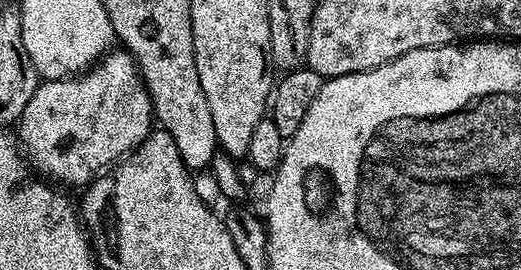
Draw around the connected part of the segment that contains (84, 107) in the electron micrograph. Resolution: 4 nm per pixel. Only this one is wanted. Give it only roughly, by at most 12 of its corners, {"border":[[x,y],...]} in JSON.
{"border":[[132,54],[37,82],[18,139],[83,188],[154,129]]}

